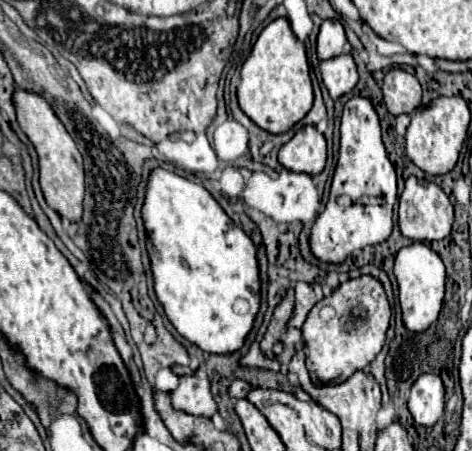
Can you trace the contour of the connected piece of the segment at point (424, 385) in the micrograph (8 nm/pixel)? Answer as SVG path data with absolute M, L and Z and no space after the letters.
M420 376L412 384L408 408L420 426L434 426L444 414L444 386L440 376Z

